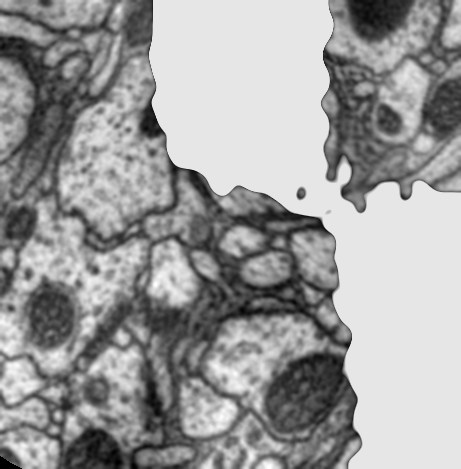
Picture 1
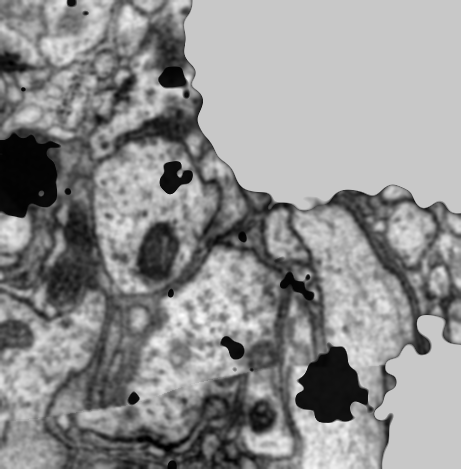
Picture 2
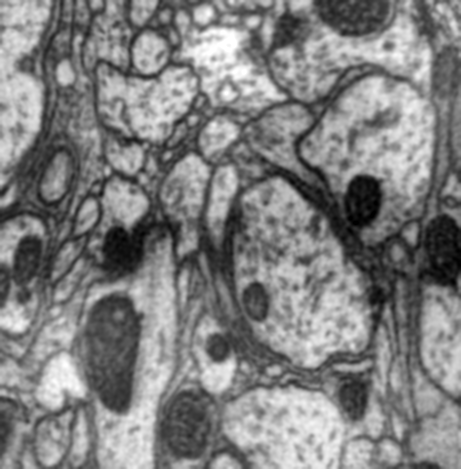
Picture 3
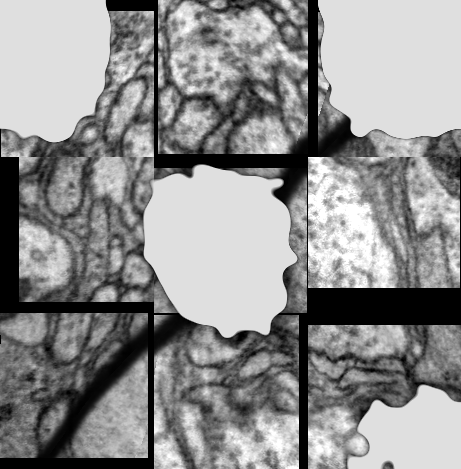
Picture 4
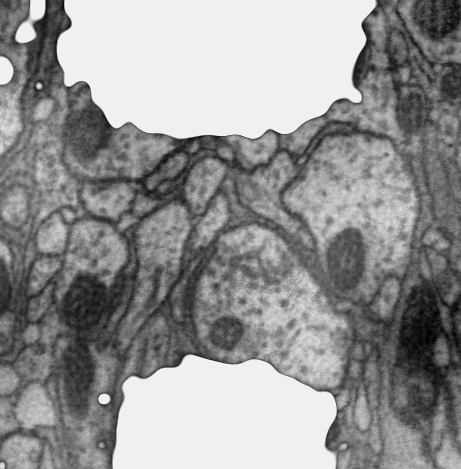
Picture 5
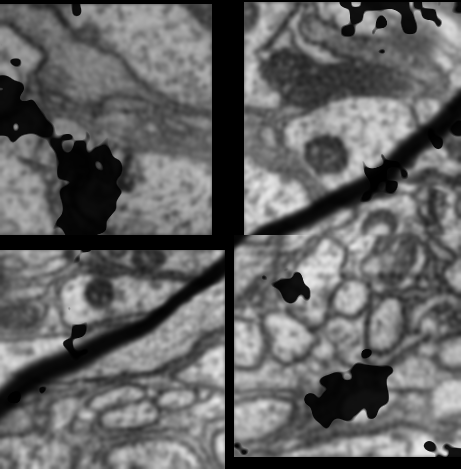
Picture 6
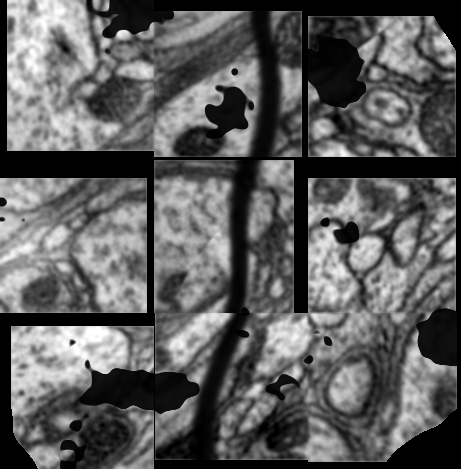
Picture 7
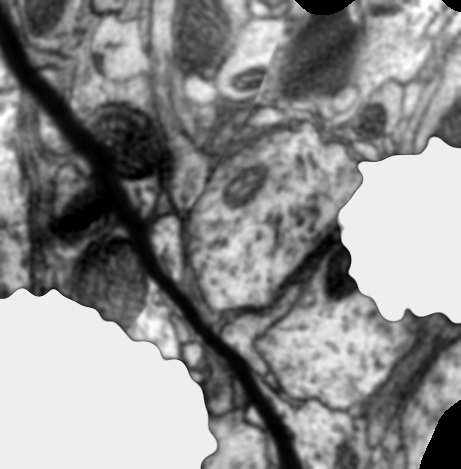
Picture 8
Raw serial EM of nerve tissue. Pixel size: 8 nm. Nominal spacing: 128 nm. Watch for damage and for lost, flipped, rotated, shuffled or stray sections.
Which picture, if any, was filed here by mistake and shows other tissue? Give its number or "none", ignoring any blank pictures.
none

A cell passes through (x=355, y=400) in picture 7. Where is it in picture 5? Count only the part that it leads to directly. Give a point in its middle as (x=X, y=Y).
(x=14, y=207)

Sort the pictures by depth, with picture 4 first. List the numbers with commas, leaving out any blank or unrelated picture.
4, 2, 6, 7, 3, 5, 1, 8

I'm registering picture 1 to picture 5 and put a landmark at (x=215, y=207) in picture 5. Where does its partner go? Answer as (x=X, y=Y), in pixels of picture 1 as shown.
(x=246, y=244)

